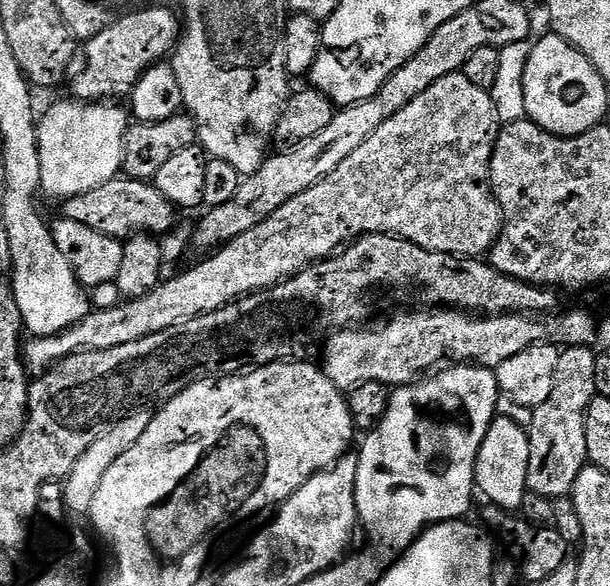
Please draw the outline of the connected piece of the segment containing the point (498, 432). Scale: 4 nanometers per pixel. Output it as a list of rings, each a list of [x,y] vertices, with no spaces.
[[[496,416],[479,448],[475,464],[475,483],[480,494],[487,496],[490,504],[508,511],[519,511],[523,500],[529,497],[529,439],[527,429],[513,419]]]

